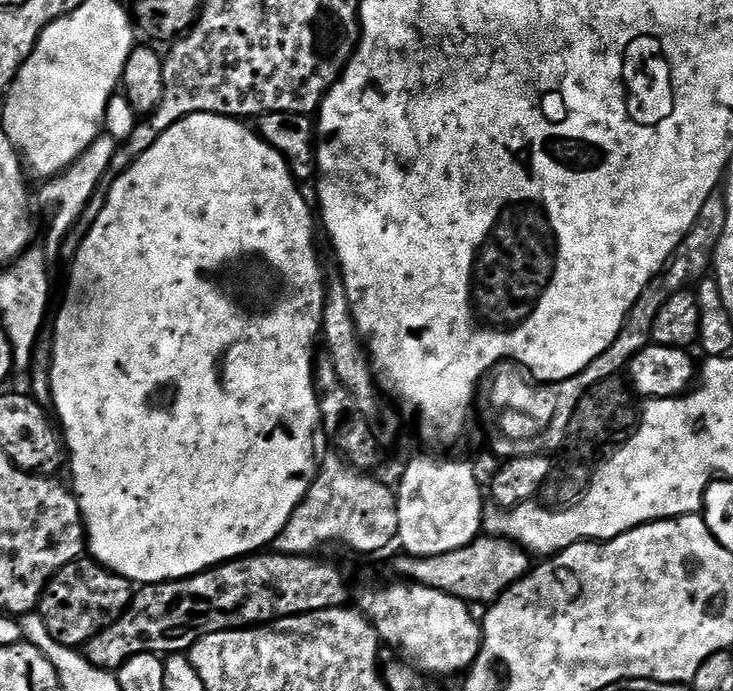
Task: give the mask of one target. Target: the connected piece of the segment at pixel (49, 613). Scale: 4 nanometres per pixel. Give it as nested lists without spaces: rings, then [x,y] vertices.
[[[81,558],[67,564],[48,583],[40,598],[38,611],[54,642],[62,642],[62,646],[79,649],[102,630],[118,622],[118,618],[122,618],[122,614],[132,605],[133,595],[134,585],[131,580],[110,571],[103,564],[97,564],[91,558]]]

